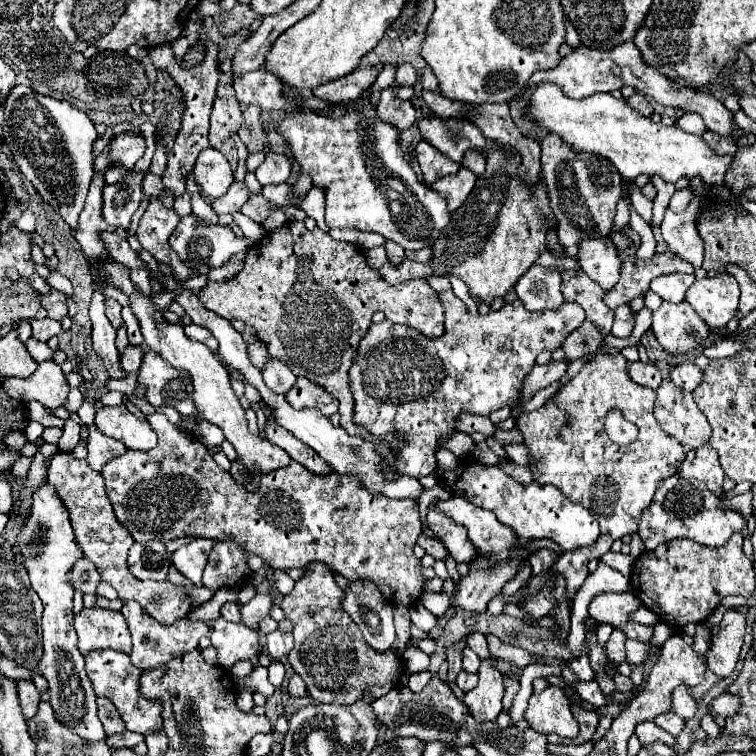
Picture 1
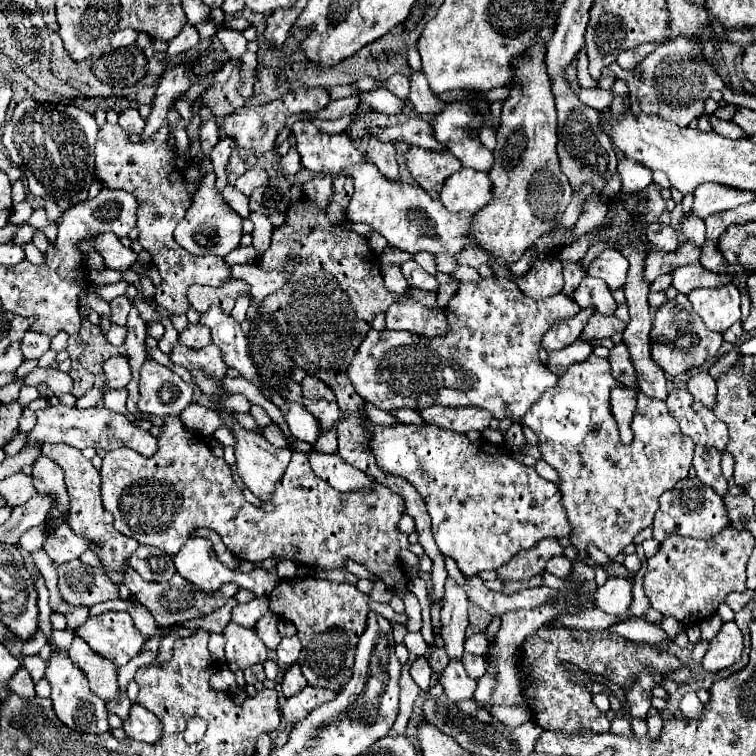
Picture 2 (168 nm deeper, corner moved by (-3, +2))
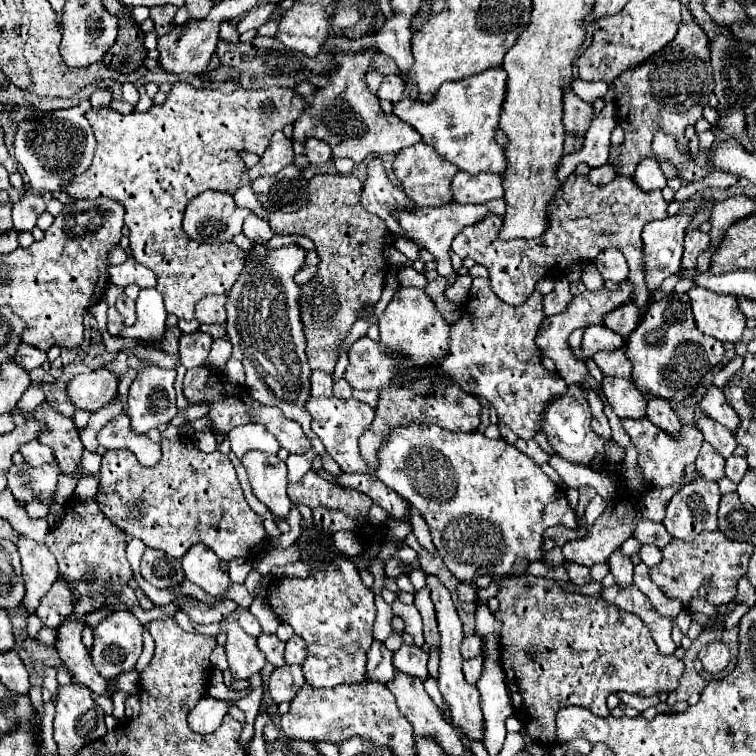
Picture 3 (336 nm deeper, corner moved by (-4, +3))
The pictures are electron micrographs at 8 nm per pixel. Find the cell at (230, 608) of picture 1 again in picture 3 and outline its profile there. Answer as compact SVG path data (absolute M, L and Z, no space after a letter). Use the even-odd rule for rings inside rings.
M243 610L243 612L239 614L239 624L241 624L241 628L243 628L247 634L251 634L251 636L255 636L255 638L257 638L257 634L261 634L261 626L259 626L257 618L255 618L249 610Z

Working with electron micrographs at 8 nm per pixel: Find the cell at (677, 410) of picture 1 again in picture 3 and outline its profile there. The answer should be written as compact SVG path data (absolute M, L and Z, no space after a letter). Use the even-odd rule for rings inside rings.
M699 416L697 426L699 426L699 430L703 432L705 440L707 440L723 458L729 458L729 456L733 454L733 450L737 448L735 436L733 436L729 430L725 430L725 426L721 426L719 422L713 422L713 418L709 418L709 416Z

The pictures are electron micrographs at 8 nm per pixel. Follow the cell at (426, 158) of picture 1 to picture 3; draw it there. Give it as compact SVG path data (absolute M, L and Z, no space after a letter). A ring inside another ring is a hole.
M419 142L415 146L409 146L401 150L393 162L395 176L403 184L403 192L417 204L417 206L445 206L453 202L453 192L451 192L451 180L457 174L457 166L441 158L433 146Z

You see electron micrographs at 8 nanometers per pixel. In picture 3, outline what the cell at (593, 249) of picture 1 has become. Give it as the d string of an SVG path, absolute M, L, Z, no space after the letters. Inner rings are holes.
M617 248L603 250L603 252L597 256L595 266L597 266L597 270L601 272L601 276L603 276L605 280L611 280L611 282L623 282L623 280L629 276L629 268L627 268L625 256L623 256Z

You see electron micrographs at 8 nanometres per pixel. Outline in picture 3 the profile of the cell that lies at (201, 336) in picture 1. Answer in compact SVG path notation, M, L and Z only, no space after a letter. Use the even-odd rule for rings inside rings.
M205 332L195 334L181 334L179 338L179 360L185 368L197 368L203 366L209 350L211 350L213 338Z

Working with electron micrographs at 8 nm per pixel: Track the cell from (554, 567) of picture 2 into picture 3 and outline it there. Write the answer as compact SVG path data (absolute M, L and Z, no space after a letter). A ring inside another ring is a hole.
M565 562L565 568L567 568L567 574L571 578L573 584L577 586L583 586L583 584L589 584L593 578L589 574L589 568L581 566L581 564L573 564L573 562Z

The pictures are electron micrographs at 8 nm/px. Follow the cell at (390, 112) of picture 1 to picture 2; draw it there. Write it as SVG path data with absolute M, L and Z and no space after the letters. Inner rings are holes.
M370 137L366 153L368 153L368 159L372 159L372 163L376 163L376 167L380 169L382 175L390 175L388 179L398 177L398 163L396 163L394 143L382 143L382 141Z

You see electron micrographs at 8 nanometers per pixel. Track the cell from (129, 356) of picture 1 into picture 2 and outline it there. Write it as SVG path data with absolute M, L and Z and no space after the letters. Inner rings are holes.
M114 355L104 363L104 373L106 373L106 389L122 389L130 383L132 379L132 367L128 363L126 355Z

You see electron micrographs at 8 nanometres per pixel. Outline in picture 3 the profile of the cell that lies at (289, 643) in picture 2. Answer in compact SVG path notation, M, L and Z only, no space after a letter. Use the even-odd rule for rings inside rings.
M293 636L285 648L285 662L287 664L303 664L307 658L307 644L303 638Z

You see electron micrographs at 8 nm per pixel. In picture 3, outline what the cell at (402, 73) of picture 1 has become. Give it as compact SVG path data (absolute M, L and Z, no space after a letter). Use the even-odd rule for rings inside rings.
M385 76L379 90L377 90L377 96L381 100L389 100L389 102L397 102L403 98L403 92L405 92L405 84L399 76Z

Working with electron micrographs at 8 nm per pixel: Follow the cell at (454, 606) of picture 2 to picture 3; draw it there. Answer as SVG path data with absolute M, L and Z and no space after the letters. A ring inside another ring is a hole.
M461 582L459 588L457 588L457 596L459 596L461 602L475 602L477 600L477 590L473 586Z

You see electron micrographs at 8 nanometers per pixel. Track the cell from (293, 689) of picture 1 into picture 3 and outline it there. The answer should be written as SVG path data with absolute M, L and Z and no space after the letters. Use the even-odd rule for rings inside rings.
M281 666L271 672L267 692L271 702L275 704L291 702L303 684L305 684L305 678L301 672L301 666Z

